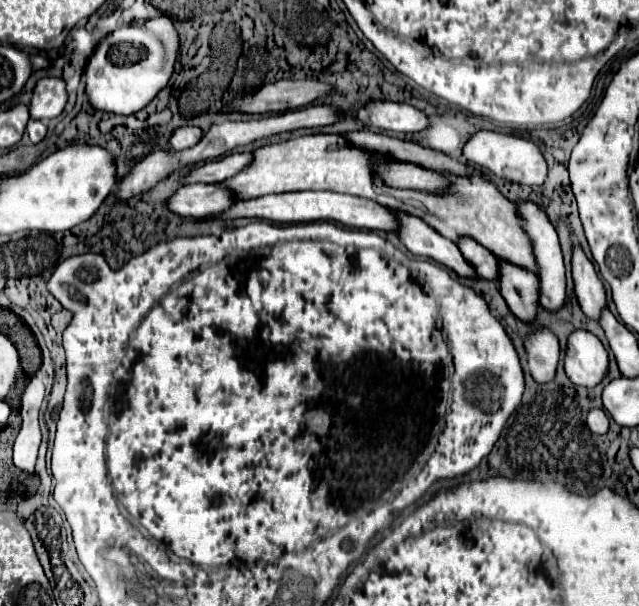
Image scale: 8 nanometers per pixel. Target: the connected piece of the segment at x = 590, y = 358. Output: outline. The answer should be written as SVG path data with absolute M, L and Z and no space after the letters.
M575 329L567 339L563 367L567 377L581 387L595 387L607 373L609 357L603 343L585 329Z

